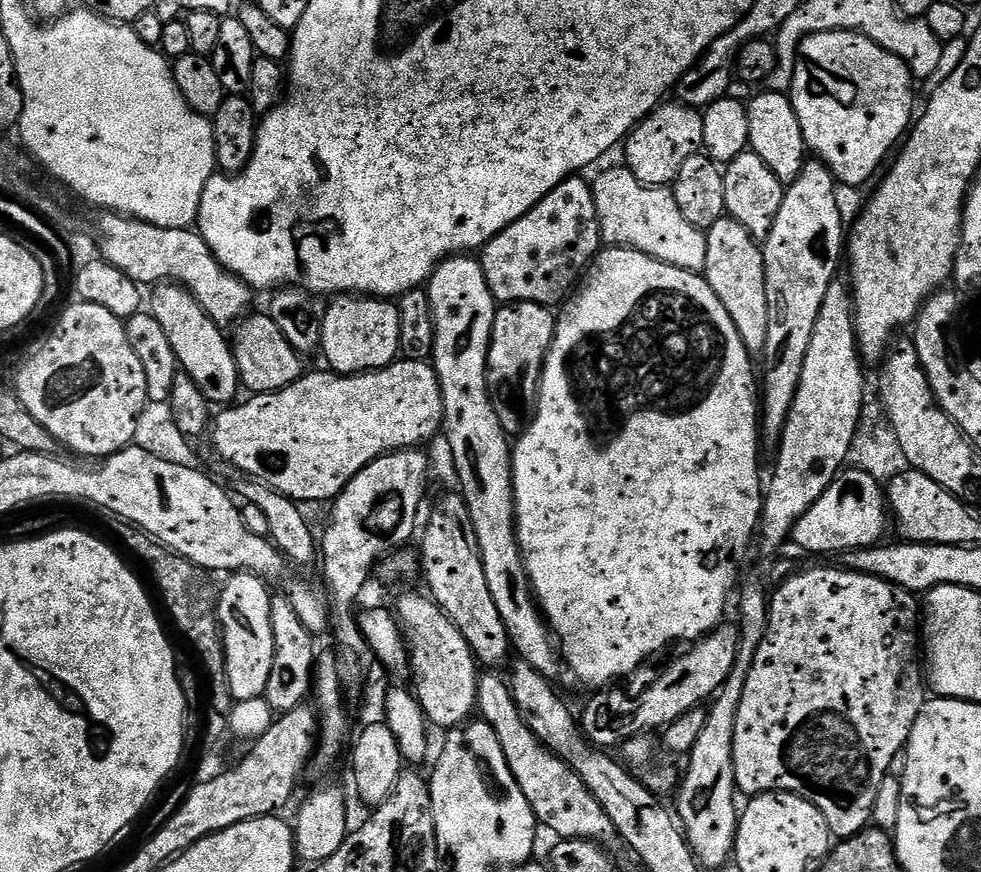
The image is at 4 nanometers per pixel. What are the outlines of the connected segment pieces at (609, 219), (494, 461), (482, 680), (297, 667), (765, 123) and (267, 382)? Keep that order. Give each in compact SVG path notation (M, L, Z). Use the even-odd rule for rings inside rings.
M627 166L608 168L597 180L591 181L594 194L594 206L600 223L600 238L605 245L633 248L647 256L658 258L670 266L678 266L682 270L703 273L706 266L706 232L703 228L690 226L686 222L682 210L678 210L678 202L674 202L671 187L653 186L638 182Z
M468 254L450 256L447 260L437 264L432 272L432 276L428 279L426 295L428 298L428 309L432 312L432 329L434 330L430 363L438 374L438 382L442 390L442 406L444 407L442 432L443 435L448 435L448 448L452 451L452 464L456 467L457 478L460 479L458 488L463 495L466 506L470 510L470 522L474 522L474 534L478 534L478 550L482 554L482 570L486 570L486 586L490 586L490 595L494 598L494 606L498 606L498 614L502 614L502 622L506 622L506 630L508 631L508 636L512 639L515 655L521 660L530 662L530 666L534 666L534 670L538 670L544 676L556 678L556 675L560 672L560 668L562 672L562 660L558 655L557 649L554 647L554 637L534 599L532 583L528 581L528 575L524 569L524 559L520 553L520 546L516 542L516 503L514 502L514 490L512 489L513 445L510 443L508 433L502 430L502 422L498 422L498 414L494 414L494 406L490 402L490 394L488 393L488 347L490 346L490 338L492 337L492 323L498 311L498 301L490 294L479 259L473 258Z
M488 670L476 681L476 706L485 724L491 726L494 734L498 734L498 742L502 742L502 754L506 754L506 762L522 790L526 794L526 802L530 802L530 810L534 810L536 823L541 829L549 828L562 840L594 840L609 842L617 839L614 822L598 806L598 798L590 794L586 782L578 778L572 767L559 756L548 751L532 733L530 726L520 717L518 706L512 697L512 689L508 687L505 677L495 671Z
M276 594L270 606L270 622L274 626L274 666L270 666L270 682L266 682L263 697L273 713L283 714L303 705L314 688L314 673L318 667L313 633L302 626L302 618L294 614L294 606L287 595Z
M757 91L746 104L750 122L748 147L751 152L758 154L758 158L762 158L762 162L766 162L766 166L770 166L770 170L787 186L798 179L806 163L802 126L798 122L798 114L792 105L791 95L760 91Z
M248 314L235 325L236 337L231 337L232 352L236 355L236 365L240 383L249 393L273 392L290 386L305 375L302 356L286 340L282 331L268 314L252 316Z

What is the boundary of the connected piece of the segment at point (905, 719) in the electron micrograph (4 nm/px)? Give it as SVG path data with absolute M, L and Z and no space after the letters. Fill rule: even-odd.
M843 566L808 568L805 572L795 572L793 571L781 583L785 584L777 592L771 593L766 634L762 638L762 646L758 646L758 654L754 654L754 666L746 678L742 702L738 702L732 747L734 778L737 789L743 795L745 792L745 797L748 798L760 796L763 792L789 792L806 798L811 804L818 806L833 837L847 838L869 827L874 810L874 798L878 798L878 786L882 786L885 776L893 771L892 763L895 760L897 763L898 757L905 751L914 722L926 703L926 695L924 696L926 676L921 664L922 608L913 593L898 587L897 584L887 584L882 578L852 572Z

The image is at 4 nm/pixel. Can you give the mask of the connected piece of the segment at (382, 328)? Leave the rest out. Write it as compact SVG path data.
M340 294L323 310L319 351L328 359L327 367L342 376L377 372L395 364L400 356L400 310L391 299Z

